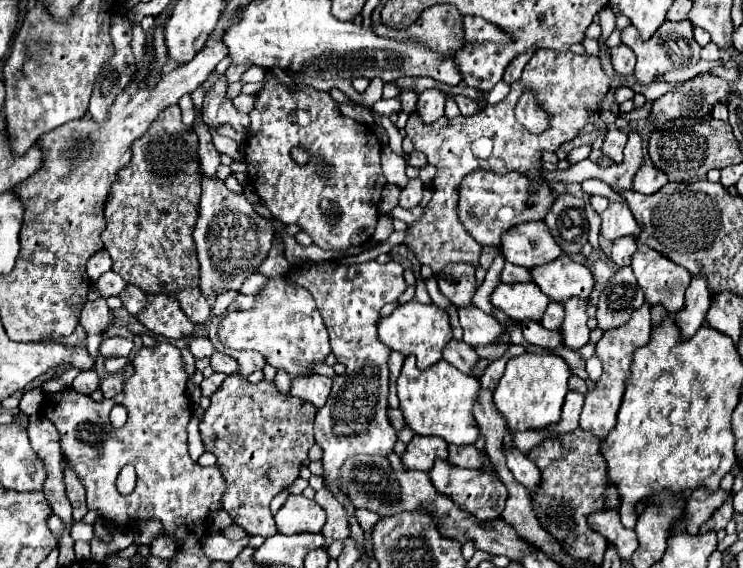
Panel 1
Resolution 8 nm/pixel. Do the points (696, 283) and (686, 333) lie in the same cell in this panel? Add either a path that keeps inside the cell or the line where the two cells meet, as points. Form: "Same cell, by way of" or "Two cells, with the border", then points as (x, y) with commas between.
Same cell, by way of (691, 309)

